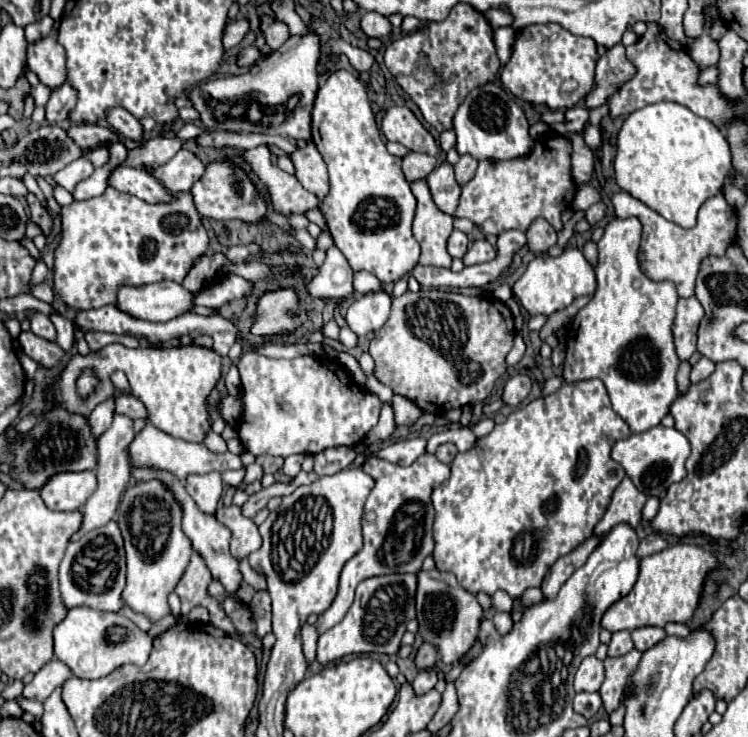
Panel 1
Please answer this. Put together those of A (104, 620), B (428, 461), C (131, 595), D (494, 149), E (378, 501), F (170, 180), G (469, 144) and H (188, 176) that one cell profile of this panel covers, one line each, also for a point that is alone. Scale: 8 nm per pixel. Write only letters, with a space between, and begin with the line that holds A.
A
B E
C
D G
F H

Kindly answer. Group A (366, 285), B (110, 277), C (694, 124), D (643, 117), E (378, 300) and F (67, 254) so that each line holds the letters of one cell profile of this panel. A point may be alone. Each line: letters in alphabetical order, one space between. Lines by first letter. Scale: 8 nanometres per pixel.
A
B F
C D
E

